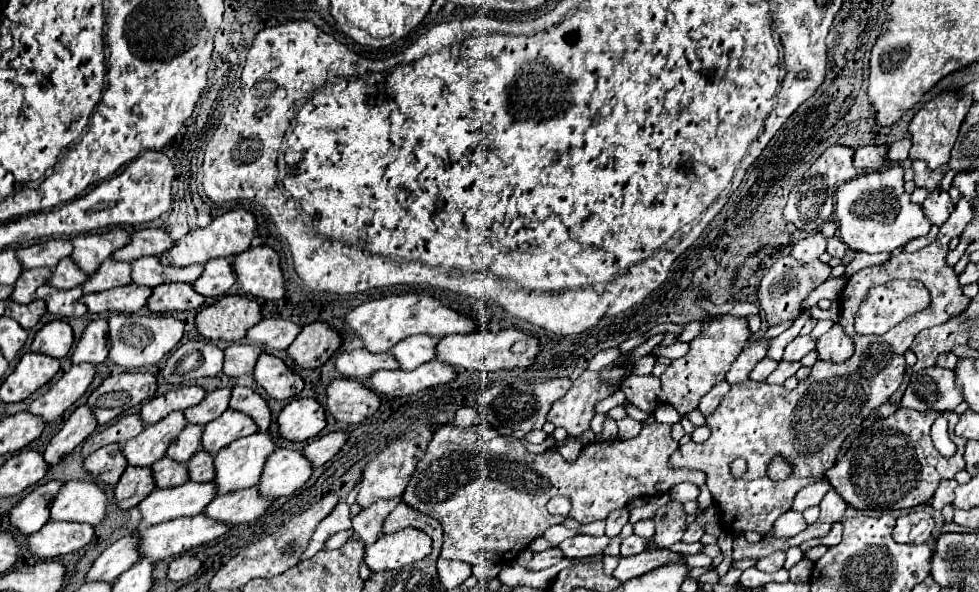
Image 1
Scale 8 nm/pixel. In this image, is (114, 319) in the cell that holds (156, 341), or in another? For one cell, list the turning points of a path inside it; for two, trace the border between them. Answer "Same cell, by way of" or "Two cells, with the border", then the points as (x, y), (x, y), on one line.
Same cell, by way of (157, 329)

